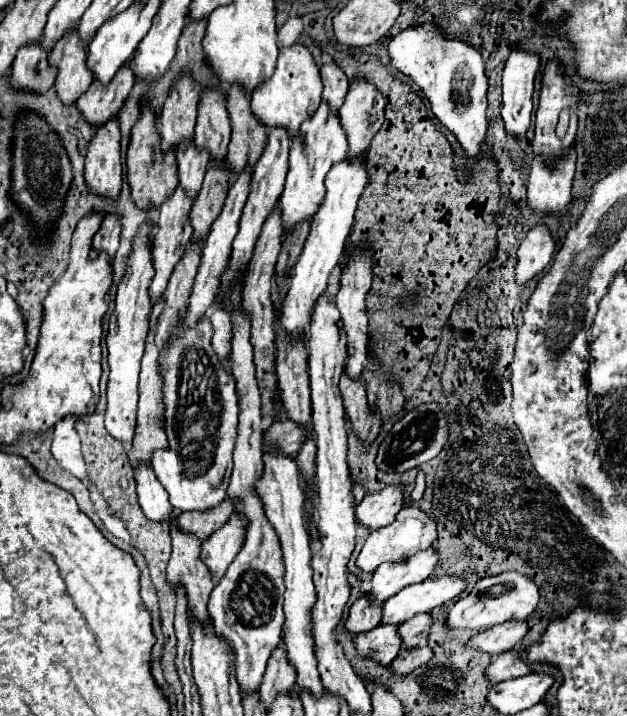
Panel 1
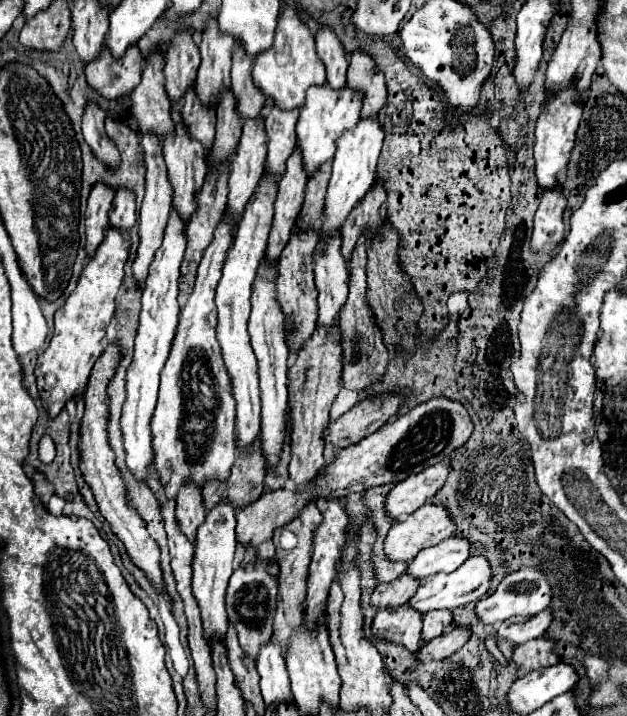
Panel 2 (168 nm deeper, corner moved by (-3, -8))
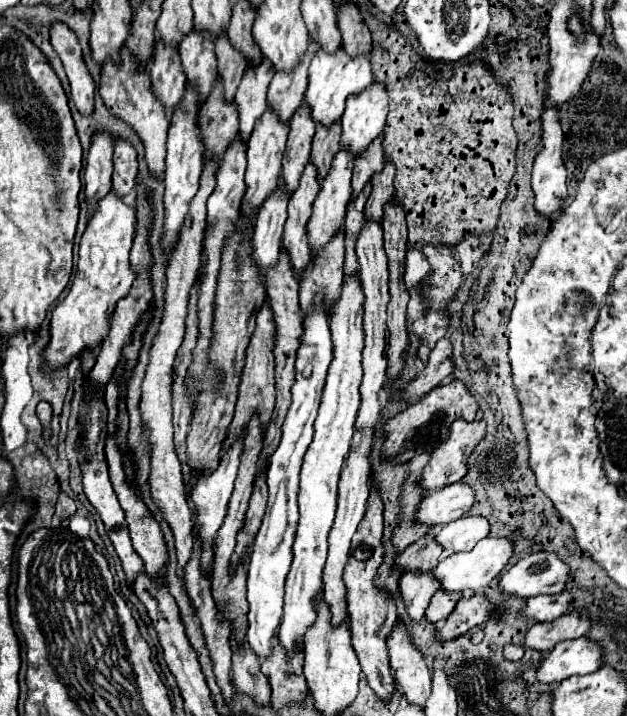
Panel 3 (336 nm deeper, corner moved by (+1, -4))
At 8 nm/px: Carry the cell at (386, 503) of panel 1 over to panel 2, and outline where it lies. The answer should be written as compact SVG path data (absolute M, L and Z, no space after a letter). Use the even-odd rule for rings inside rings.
M448 459L440 461L434 467L424 469L422 473L416 473L404 481L400 481L386 497L384 511L390 519L398 521L410 513L414 513L418 507L428 503L432 495L444 485L448 475Z

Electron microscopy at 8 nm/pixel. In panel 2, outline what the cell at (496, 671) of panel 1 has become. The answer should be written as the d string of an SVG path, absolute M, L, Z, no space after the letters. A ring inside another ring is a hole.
M540 637L540 639L528 641L526 645L518 645L514 649L512 661L516 663L520 673L530 673L530 671L558 663L560 657L556 655L554 649L550 649L550 641Z

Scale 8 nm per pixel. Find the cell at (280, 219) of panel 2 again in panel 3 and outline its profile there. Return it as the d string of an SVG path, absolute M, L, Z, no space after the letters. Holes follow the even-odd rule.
M302 103L290 119L290 135L288 135L288 145L282 159L282 177L292 191L298 187L298 177L302 175L306 161L310 159L310 143L312 143L314 131L316 131L316 125L312 121L310 109L306 103Z

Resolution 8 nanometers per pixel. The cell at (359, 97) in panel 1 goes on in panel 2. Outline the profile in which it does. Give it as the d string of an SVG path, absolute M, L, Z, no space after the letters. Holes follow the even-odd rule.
M354 53L348 67L348 87L362 93L360 117L378 117L386 105L386 85L382 71L366 53Z

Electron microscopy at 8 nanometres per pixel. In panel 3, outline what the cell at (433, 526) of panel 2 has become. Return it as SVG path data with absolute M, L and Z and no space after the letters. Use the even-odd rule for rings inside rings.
M458 481L458 483L446 485L424 497L418 509L418 521L428 525L450 523L466 515L474 505L474 501L476 501L474 489L468 483Z

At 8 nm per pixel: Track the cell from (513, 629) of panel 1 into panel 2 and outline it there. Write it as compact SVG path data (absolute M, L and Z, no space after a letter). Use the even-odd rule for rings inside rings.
M546 609L534 617L510 617L500 623L496 635L514 645L522 645L526 641L542 637L544 631L548 629L550 621L552 621L550 609Z

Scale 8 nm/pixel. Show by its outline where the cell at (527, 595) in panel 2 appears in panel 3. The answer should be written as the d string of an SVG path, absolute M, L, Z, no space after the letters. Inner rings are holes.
M538 551L520 559L508 573L502 575L500 587L508 595L534 597L554 595L564 591L570 567L556 555Z

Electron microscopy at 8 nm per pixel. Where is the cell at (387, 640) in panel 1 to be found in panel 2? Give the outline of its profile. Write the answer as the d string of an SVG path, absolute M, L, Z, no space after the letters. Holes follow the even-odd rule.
M402 605L394 611L380 609L372 623L372 635L384 637L394 641L396 645L404 647L410 653L416 653L420 647L420 629L422 629L422 615Z

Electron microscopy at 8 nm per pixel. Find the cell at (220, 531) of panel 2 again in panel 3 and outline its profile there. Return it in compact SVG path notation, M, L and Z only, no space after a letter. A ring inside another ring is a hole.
M240 435L238 441L234 441L234 443L230 445L230 449L220 455L218 467L216 467L214 471L202 475L202 477L198 479L194 491L192 491L192 501L194 501L196 507L198 507L200 537L202 537L202 547L204 547L204 551L202 551L202 567L204 567L206 573L208 573L210 567L212 567L212 557L214 557L214 555L212 555L212 543L214 543L214 537L216 537L216 533L218 533L222 521L224 521L226 509L228 509L228 501L230 501L230 493L232 493L232 489L234 489L234 479L236 479L236 475L238 475L238 465L240 465L240 455L242 455L242 451L244 451L244 435Z

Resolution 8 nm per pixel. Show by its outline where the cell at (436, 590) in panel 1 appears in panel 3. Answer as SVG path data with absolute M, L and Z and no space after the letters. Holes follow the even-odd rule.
M484 537L474 545L474 549L446 557L442 563L438 563L434 573L440 579L440 585L444 589L482 593L484 587L508 565L512 553L514 553L514 543L510 539L506 539L506 537Z

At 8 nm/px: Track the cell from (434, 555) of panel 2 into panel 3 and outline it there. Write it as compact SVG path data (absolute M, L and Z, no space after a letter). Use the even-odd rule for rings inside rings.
M464 515L452 523L446 523L436 535L436 539L440 545L444 545L444 549L452 549L458 553L472 549L488 533L490 533L490 523L486 517Z

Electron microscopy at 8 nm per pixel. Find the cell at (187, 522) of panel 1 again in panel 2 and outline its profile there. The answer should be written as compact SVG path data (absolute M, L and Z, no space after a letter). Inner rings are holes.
M254 445L254 457L238 457L238 461L234 461L230 481L222 485L222 489L214 489L214 485L206 485L206 489L202 489L206 511L214 509L220 501L232 503L234 509L254 503L262 493L264 477L266 469L262 469L262 453L258 453L258 445Z

